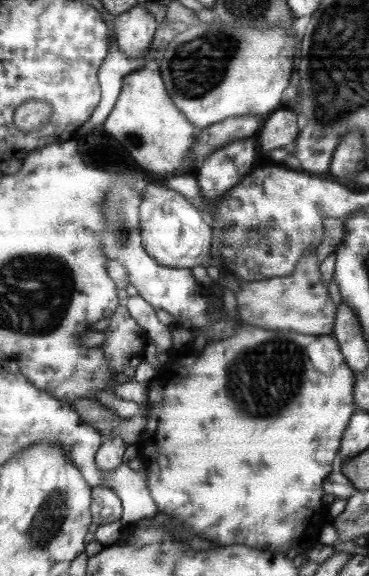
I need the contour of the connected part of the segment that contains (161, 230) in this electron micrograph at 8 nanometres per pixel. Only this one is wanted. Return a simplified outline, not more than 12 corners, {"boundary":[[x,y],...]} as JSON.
{"boundary":[[148,182],[141,232],[158,265],[208,268],[213,232],[182,194]]}

